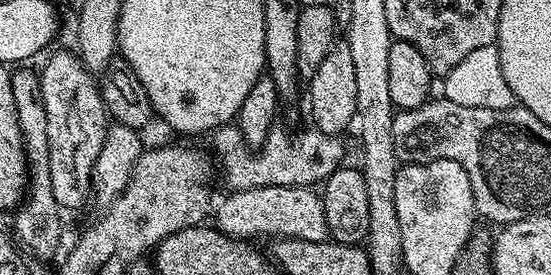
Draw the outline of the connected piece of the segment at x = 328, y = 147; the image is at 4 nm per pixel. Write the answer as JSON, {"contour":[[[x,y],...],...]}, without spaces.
{"contour":[[[237,126],[215,128],[213,159],[216,168],[222,171],[222,180],[230,192],[252,190],[264,186],[288,186],[289,188],[305,188],[317,185],[331,176],[343,163],[342,140],[324,134],[313,126],[307,126],[303,132],[289,132],[286,128],[275,126],[270,129],[266,141],[253,151],[242,141]]]}

